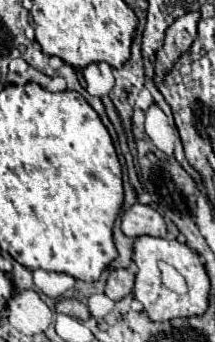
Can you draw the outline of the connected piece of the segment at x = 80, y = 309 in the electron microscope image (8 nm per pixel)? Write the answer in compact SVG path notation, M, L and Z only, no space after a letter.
M59 299L57 305L55 305L55 311L71 315L71 317L77 317L77 319L89 319L91 317L87 305L77 301L77 299Z

